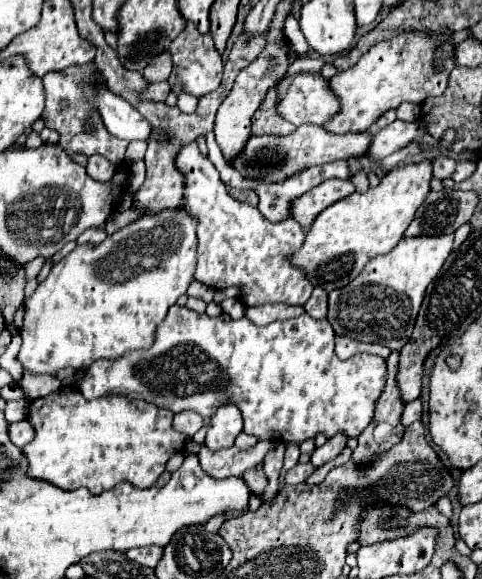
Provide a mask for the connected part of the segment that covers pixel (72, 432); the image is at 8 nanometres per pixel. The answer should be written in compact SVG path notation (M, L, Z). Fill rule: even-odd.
M64 386L54 394L44 398L36 398L30 402L28 420L34 424L36 436L24 446L24 454L30 462L30 476L38 480L46 480L62 490L74 490L86 486L92 494L102 494L104 490L112 490L118 482L132 482L138 488L150 488L156 484L158 476L164 472L166 462L172 454L184 450L186 438L172 428L170 410L162 410L150 402L128 400L124 396L106 394L98 400L86 400L76 388Z

